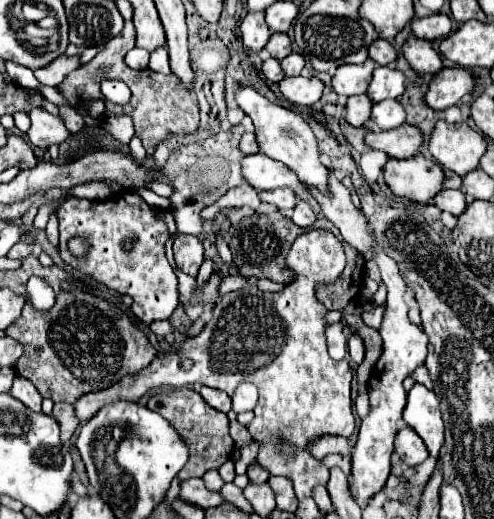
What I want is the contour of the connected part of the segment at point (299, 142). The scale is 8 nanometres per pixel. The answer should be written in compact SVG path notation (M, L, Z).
M243 86L235 98L237 98L237 104L245 110L247 116L251 116L251 120L255 124L255 134L257 134L257 142L259 142L261 152L267 154L269 158L275 158L275 160L287 164L305 186L317 188L321 194L329 194L329 186L327 186L329 170L321 162L317 138L315 138L309 122L305 118L301 118L299 114L295 114L293 110L287 110L279 104L269 102L265 96L261 96L251 86Z

